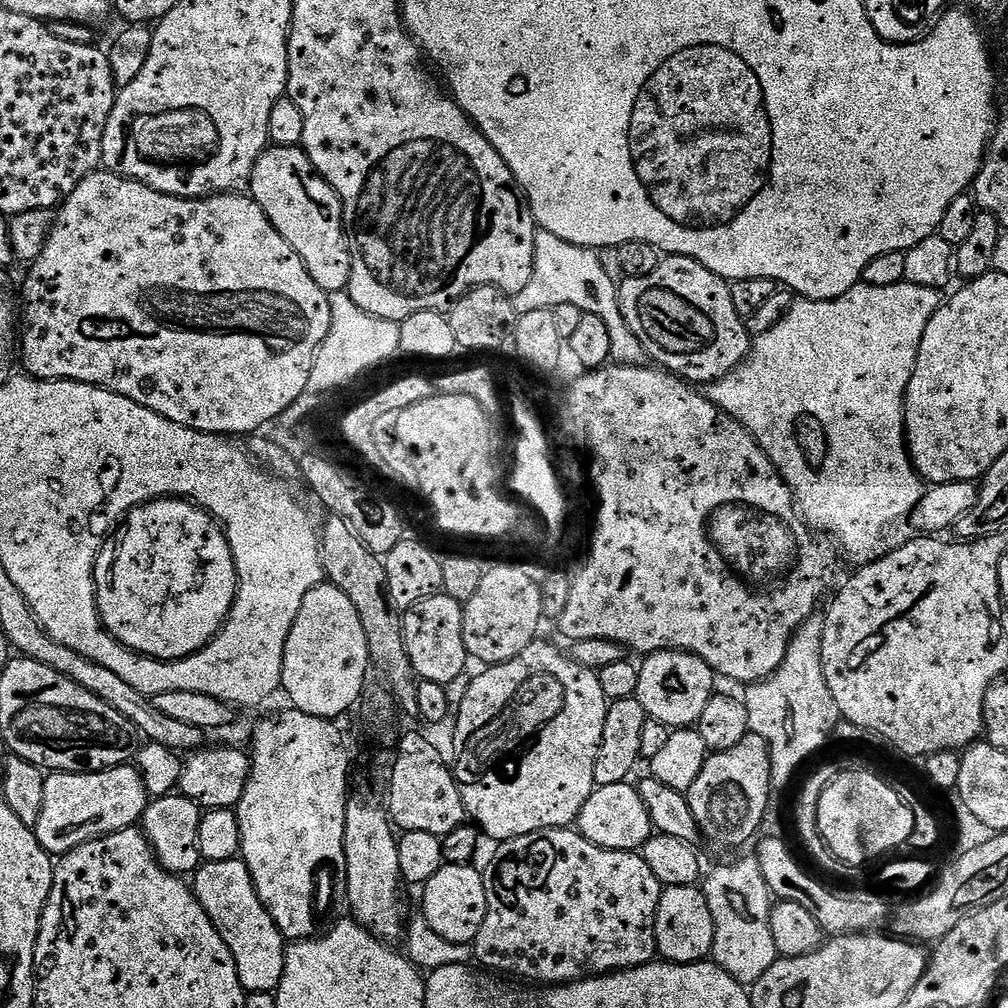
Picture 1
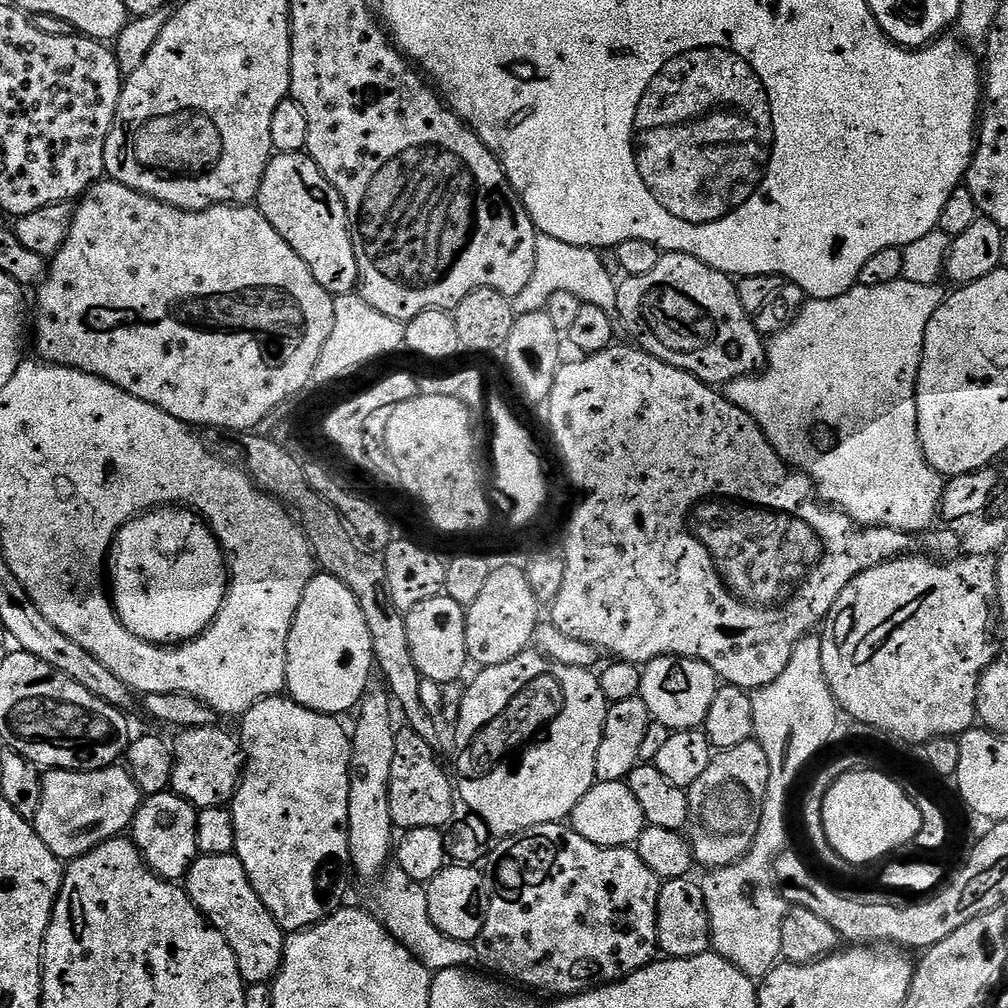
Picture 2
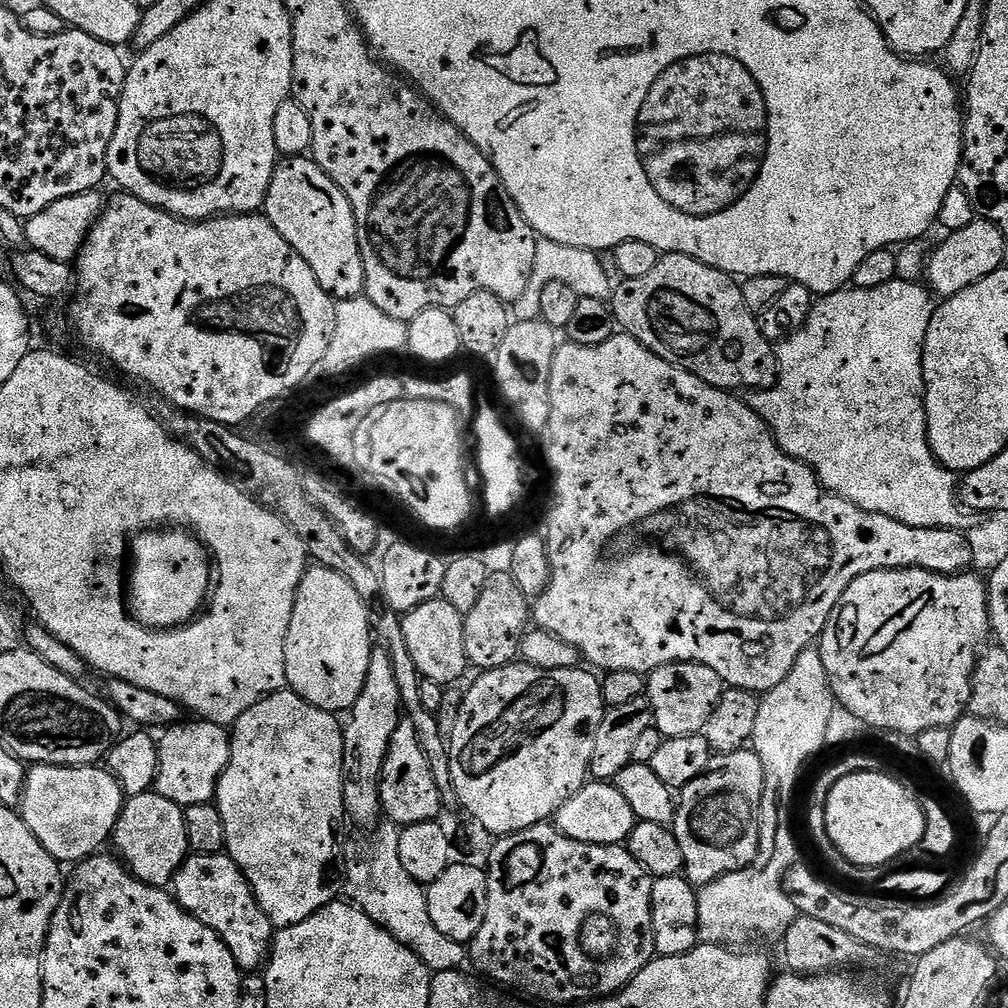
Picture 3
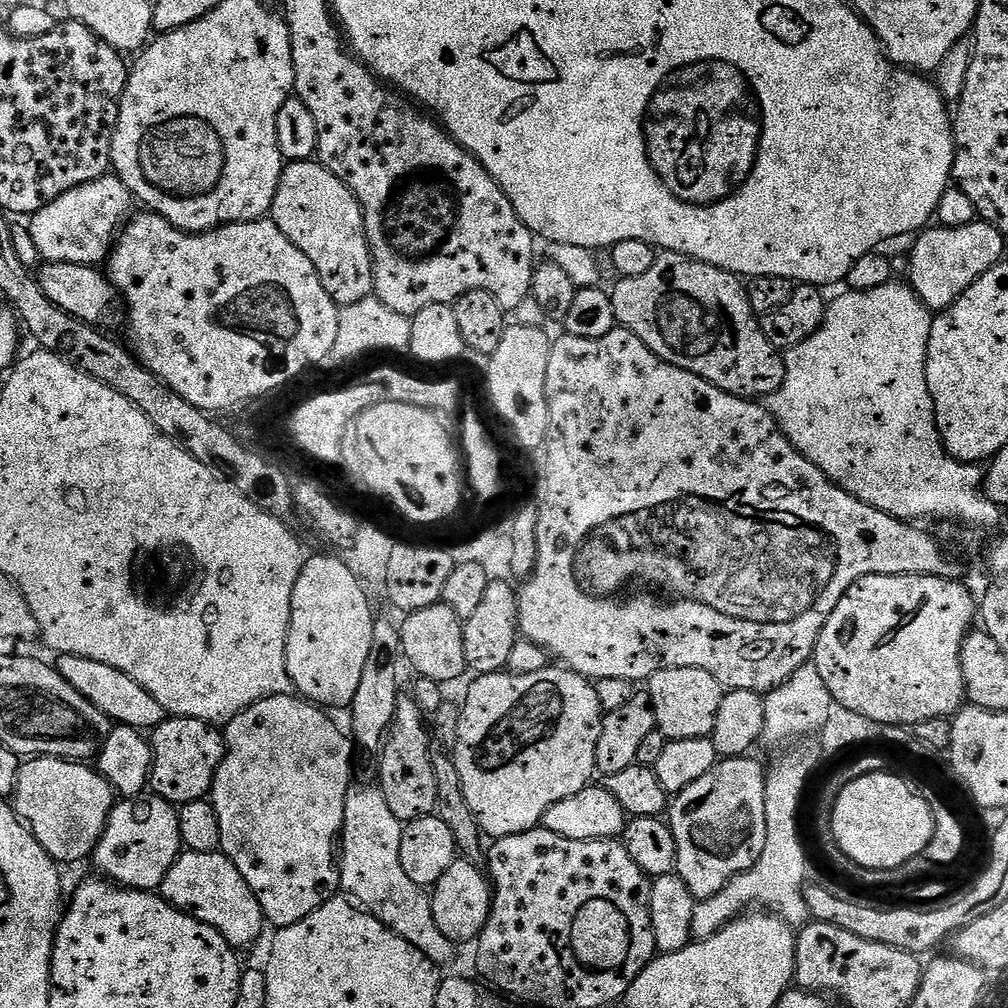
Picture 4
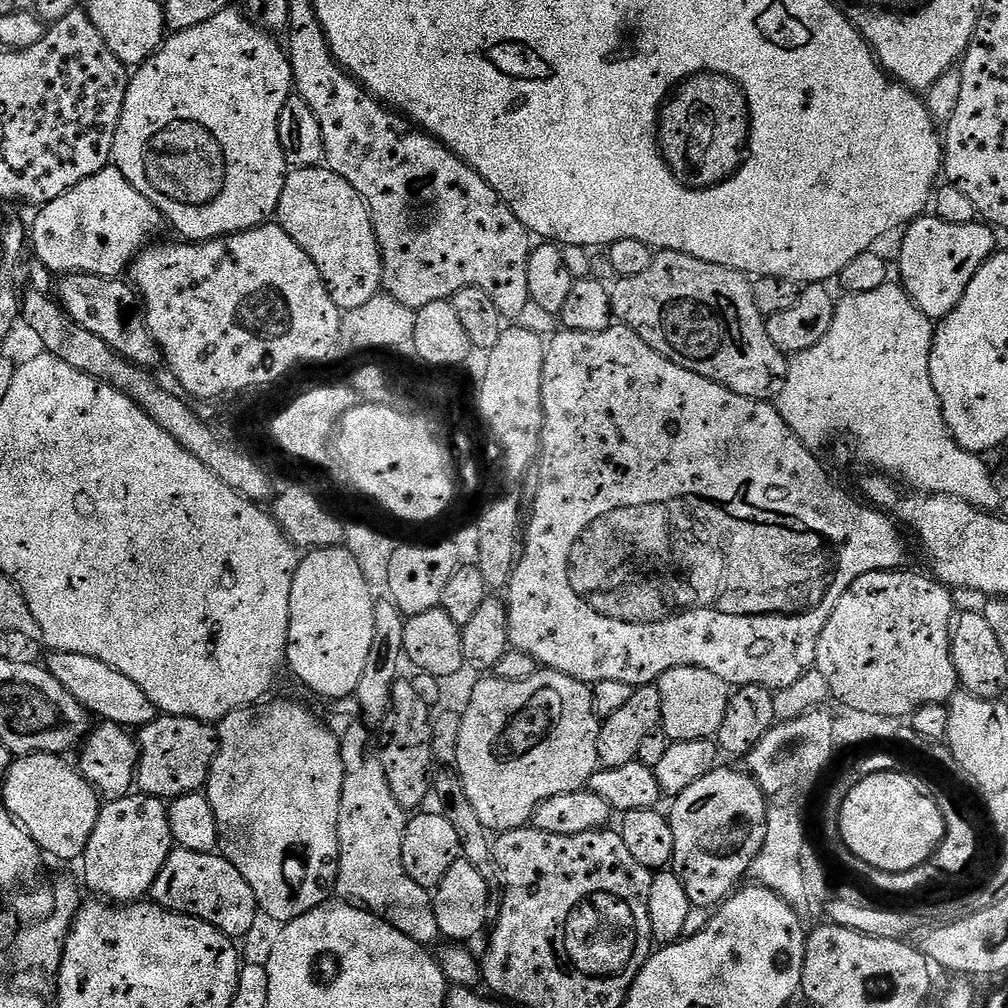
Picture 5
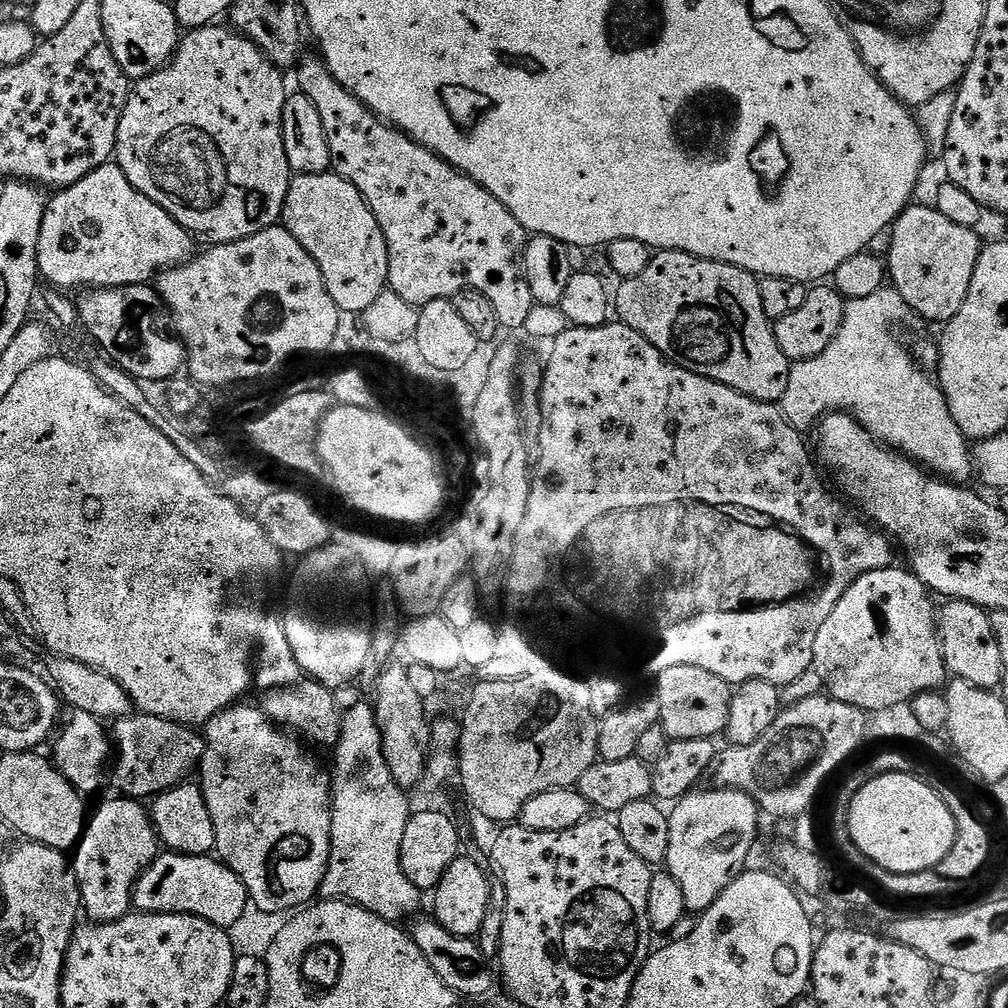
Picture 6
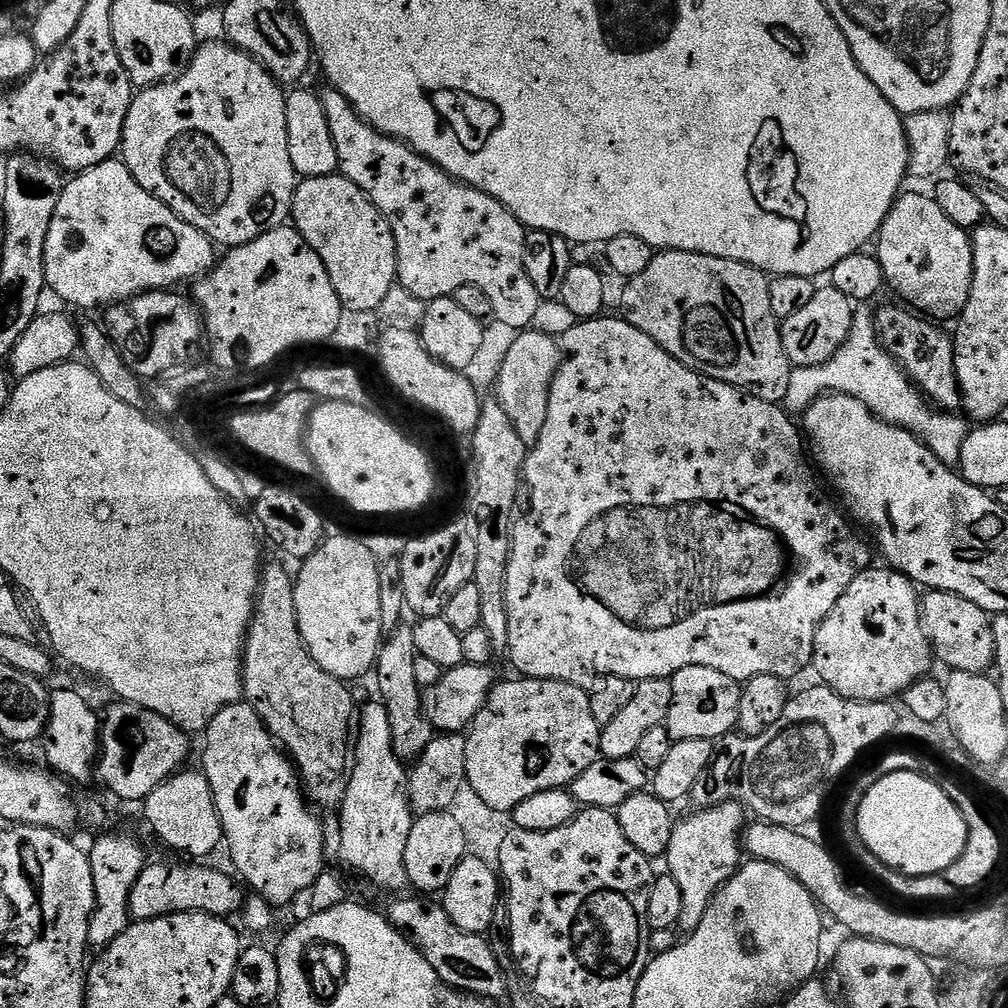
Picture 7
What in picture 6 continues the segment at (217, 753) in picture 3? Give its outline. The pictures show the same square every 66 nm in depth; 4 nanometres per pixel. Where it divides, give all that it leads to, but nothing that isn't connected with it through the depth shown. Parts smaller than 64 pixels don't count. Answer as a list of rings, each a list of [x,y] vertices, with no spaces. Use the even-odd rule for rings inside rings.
[[[133,714],[115,721],[114,742],[118,756],[120,752],[120,772],[132,791],[129,793],[136,798],[155,798],[185,783],[204,759],[206,740],[196,732],[199,731],[195,727],[147,714]]]

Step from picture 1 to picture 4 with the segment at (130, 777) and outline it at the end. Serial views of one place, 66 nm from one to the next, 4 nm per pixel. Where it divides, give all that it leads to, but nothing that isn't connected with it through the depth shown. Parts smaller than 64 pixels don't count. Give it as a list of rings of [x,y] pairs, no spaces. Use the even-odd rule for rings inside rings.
[[[56,756],[28,758],[20,765],[14,793],[14,811],[24,821],[34,839],[61,865],[76,864],[95,853],[96,844],[114,807],[114,793],[108,781],[95,767],[88,767],[92,766],[74,760],[60,760]]]

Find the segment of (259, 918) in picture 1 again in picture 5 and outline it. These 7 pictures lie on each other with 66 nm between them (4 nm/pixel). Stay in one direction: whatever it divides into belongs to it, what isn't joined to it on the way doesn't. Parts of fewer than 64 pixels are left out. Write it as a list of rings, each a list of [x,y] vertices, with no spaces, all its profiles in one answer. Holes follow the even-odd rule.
[[[173,847],[170,858],[166,858],[166,866],[162,866],[158,878],[154,878],[150,896],[160,907],[198,918],[229,938],[246,935],[255,926],[258,917],[250,882],[238,874],[238,870],[223,854]]]

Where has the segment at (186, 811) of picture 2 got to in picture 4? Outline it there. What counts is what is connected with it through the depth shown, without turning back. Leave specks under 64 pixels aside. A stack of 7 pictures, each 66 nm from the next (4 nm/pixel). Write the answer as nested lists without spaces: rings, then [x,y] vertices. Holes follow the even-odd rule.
[[[155,794],[121,799],[108,815],[104,832],[96,844],[94,861],[100,871],[97,873],[122,888],[139,888],[142,892],[159,889],[182,851],[179,817],[179,811],[171,802]]]

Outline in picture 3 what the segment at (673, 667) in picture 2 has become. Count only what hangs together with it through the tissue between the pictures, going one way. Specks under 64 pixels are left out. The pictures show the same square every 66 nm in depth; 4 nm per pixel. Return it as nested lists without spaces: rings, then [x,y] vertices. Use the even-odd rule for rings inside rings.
[[[667,664],[656,668],[646,680],[646,699],[652,709],[654,727],[665,738],[670,736],[694,736],[703,733],[714,706],[718,706],[720,696],[725,690],[724,681],[701,664]]]

